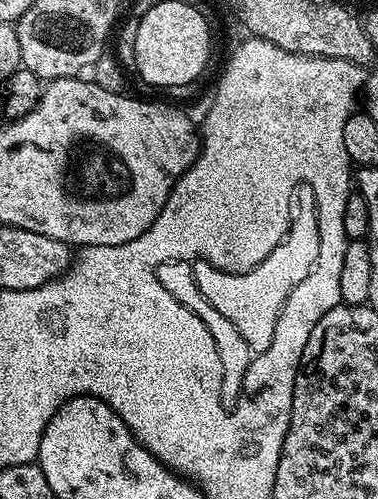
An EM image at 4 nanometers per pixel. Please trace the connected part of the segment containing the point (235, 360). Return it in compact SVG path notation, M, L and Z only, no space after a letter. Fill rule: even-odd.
M169 259L164 261L156 269L156 277L160 281L160 285L164 289L168 289L168 293L172 293L172 297L176 297L176 301L180 301L180 305L184 305L198 317L201 326L204 330L206 329L205 334L212 344L212 349L218 355L220 378L216 383L217 398L226 405L237 403L242 395L244 377L248 373L252 358L248 343L244 341L239 330L236 329L236 325L232 325L232 321L228 321L228 317L223 317L213 305L208 305L204 293L200 293L200 285L196 285L196 273L194 272L194 263L191 260Z

